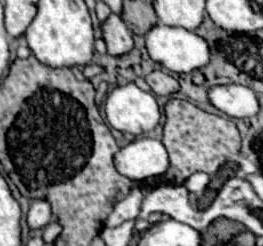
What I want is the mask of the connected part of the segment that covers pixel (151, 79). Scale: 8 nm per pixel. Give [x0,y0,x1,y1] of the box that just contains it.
[145,72,179,96]

